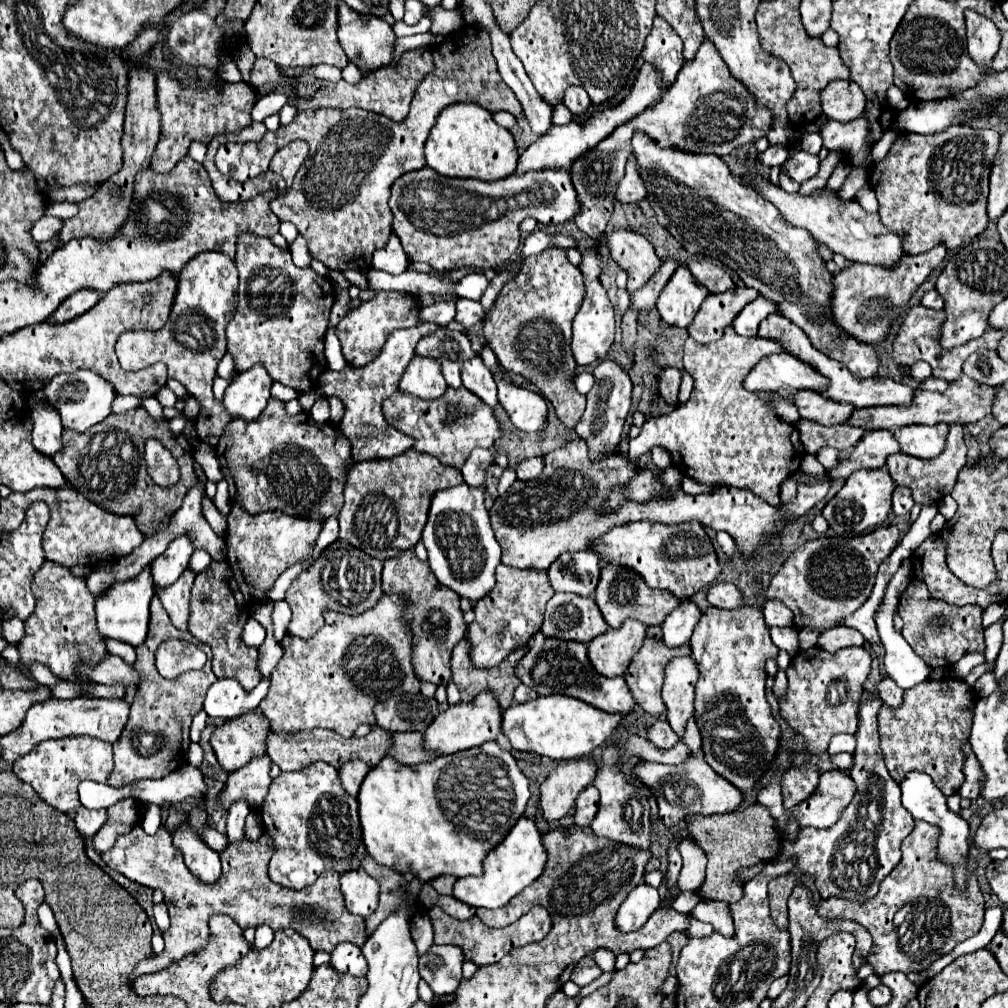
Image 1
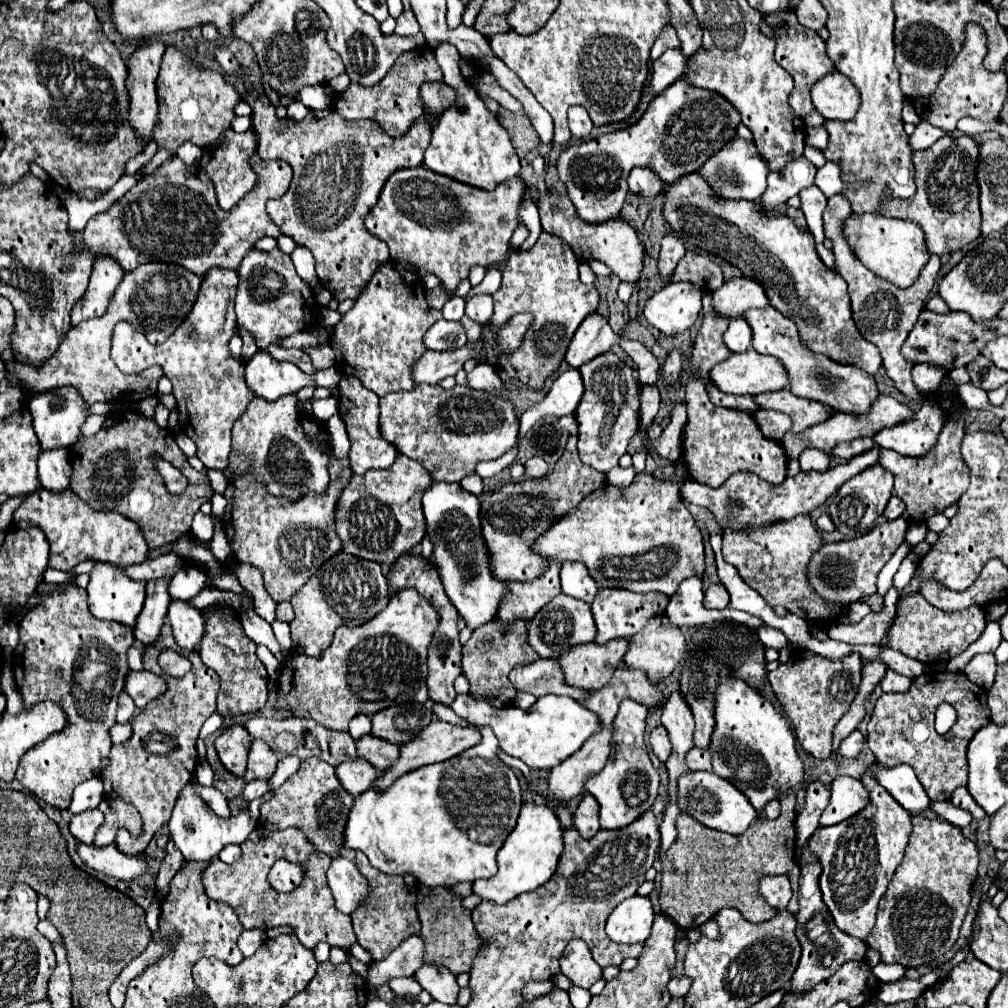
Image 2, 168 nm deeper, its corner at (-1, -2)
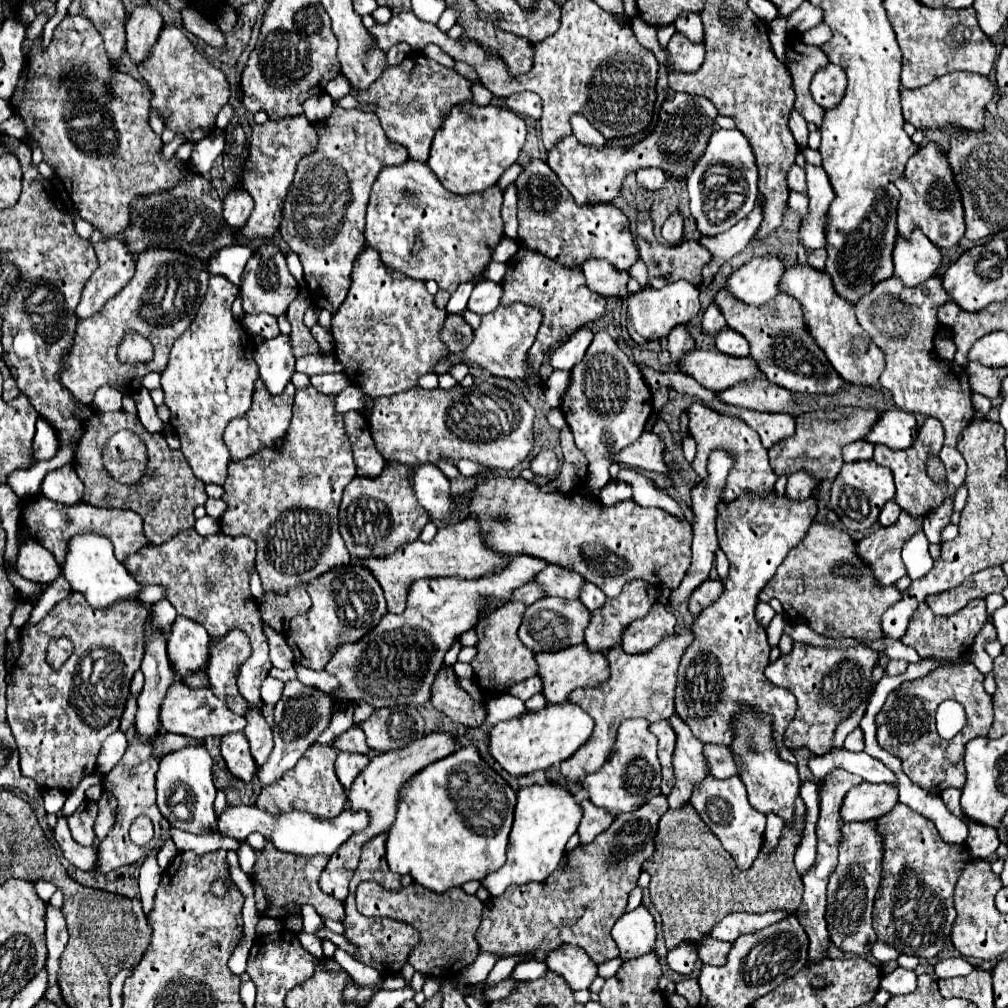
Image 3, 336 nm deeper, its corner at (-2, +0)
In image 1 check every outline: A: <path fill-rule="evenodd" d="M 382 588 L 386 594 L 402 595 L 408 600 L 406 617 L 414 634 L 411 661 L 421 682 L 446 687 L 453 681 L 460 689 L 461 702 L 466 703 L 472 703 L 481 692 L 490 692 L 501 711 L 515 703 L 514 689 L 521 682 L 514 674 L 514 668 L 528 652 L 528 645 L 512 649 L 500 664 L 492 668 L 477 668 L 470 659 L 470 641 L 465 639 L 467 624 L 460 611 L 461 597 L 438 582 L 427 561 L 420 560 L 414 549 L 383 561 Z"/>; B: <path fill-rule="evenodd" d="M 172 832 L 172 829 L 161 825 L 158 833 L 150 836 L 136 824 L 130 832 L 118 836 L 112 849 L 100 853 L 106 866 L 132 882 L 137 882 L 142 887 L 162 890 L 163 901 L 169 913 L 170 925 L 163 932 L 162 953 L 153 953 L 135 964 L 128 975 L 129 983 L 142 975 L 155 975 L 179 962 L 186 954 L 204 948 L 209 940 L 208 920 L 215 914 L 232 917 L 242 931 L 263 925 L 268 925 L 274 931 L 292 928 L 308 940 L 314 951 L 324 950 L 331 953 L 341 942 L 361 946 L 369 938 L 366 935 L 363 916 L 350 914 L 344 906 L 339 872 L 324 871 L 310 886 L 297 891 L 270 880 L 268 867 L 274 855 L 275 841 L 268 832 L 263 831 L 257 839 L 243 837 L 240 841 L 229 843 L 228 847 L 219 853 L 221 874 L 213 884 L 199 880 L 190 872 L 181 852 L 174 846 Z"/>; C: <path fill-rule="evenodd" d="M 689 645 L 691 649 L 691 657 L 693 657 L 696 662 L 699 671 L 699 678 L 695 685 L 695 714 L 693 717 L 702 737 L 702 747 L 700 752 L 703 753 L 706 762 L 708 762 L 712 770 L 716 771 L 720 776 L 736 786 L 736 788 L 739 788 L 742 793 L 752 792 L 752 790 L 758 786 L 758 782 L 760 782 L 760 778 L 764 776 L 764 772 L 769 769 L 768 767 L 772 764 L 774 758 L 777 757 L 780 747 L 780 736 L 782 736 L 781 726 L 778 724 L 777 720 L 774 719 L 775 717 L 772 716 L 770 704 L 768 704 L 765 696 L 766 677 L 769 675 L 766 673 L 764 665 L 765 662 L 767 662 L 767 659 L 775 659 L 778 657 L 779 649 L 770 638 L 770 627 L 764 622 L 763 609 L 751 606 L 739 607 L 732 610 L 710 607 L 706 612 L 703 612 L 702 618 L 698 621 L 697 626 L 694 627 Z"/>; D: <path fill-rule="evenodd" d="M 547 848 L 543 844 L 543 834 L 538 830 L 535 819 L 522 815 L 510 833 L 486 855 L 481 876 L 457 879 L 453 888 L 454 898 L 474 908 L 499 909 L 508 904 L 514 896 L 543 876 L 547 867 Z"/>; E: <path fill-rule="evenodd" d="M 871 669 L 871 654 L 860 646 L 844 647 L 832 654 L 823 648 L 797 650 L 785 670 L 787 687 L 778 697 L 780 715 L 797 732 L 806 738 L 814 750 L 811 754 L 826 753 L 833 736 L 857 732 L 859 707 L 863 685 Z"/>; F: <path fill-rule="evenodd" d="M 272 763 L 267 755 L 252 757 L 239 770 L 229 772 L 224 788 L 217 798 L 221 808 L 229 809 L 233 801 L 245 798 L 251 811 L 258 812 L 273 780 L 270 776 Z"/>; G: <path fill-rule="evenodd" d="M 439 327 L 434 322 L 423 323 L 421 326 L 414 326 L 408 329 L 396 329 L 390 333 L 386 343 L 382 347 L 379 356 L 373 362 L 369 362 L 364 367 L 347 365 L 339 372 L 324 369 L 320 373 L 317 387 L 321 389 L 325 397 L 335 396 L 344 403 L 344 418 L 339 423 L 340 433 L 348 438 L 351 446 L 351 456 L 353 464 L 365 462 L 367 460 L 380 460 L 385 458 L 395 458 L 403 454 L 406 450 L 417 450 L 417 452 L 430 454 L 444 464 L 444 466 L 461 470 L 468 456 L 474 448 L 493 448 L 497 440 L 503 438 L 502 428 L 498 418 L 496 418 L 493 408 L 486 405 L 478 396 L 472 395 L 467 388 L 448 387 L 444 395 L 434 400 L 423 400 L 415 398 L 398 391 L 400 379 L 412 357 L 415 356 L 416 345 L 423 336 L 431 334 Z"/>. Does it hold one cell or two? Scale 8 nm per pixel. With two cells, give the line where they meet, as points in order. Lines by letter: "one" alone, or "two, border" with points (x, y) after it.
A: two, border (464, 639), (451, 651), (450, 666), (452, 680)
B: one
C: one
D: one
E: one
F: one
G: two, border (397, 391), (381, 402), (383, 419), (408, 435), (412, 439), (412, 448)

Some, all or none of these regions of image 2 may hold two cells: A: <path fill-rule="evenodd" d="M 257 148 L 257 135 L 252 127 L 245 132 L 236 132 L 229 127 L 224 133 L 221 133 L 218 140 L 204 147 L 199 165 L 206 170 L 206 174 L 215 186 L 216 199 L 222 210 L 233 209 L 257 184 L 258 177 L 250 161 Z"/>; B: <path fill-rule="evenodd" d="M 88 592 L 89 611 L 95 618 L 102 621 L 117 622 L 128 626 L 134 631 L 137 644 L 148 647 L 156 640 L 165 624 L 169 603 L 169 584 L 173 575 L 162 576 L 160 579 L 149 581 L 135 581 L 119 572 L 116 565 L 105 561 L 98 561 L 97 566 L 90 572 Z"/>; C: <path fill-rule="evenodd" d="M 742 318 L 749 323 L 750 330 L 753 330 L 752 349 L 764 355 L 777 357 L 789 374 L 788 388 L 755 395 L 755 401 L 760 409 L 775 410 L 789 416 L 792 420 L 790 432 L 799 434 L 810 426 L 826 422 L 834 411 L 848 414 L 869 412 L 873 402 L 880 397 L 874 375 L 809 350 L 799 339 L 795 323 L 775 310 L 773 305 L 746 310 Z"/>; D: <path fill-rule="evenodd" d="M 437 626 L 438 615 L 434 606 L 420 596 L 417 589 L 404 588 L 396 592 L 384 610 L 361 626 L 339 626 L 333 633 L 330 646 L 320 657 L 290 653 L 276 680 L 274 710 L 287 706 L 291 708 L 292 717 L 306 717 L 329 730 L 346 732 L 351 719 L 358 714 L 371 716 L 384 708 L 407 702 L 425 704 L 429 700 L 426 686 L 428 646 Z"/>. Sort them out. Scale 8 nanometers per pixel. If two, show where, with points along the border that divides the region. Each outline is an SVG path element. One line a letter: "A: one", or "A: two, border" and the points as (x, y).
A: one
B: two, border (146, 581), (144, 601), (142, 609), (136, 618), (134, 630)
C: two, border (787, 389), (790, 389), (800, 397), (819, 401), (833, 411)
D: one

